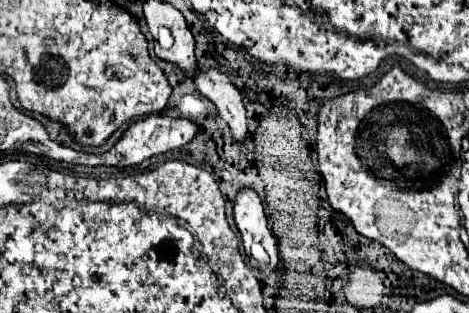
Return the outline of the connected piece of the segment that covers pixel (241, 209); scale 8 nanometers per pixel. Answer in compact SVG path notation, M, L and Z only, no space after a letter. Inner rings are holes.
M251 187L237 191L233 201L233 219L243 239L249 263L263 273L273 273L279 263L277 239L267 227L267 215L259 195Z

